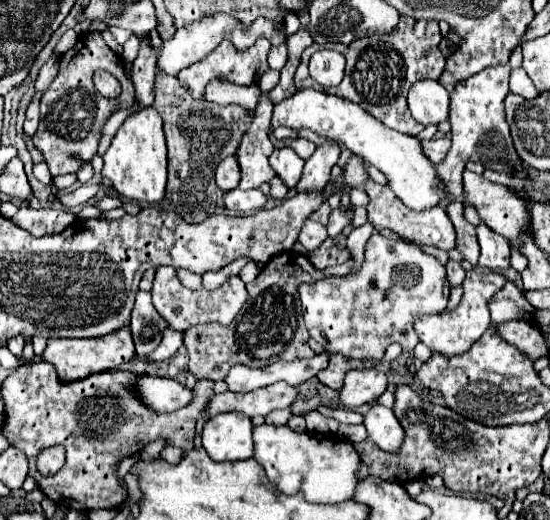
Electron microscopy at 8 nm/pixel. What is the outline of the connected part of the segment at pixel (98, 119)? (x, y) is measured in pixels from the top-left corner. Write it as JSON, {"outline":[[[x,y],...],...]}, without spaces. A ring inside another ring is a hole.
{"outline":[[[86,33],[80,35],[84,39],[78,39],[78,43],[60,57],[60,67],[56,79],[46,89],[42,101],[40,101],[40,127],[34,135],[34,147],[44,155],[44,161],[50,167],[52,177],[66,175],[66,173],[78,173],[84,163],[90,163],[96,155],[100,131],[108,117],[118,109],[128,109],[134,103],[134,85],[124,75],[124,61],[108,49],[100,33]],[[94,71],[108,71],[122,83],[122,93],[118,99],[106,99],[100,97],[92,85],[92,73]],[[72,153],[78,153],[80,159],[70,157]]]}

